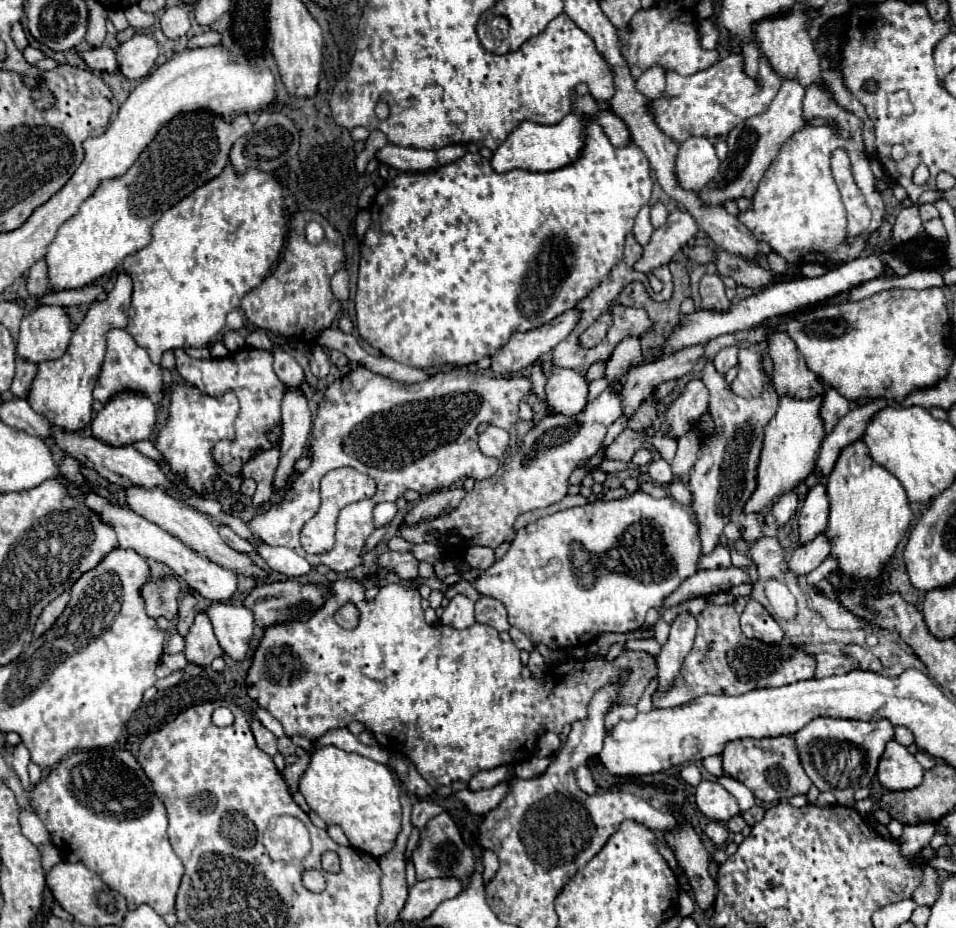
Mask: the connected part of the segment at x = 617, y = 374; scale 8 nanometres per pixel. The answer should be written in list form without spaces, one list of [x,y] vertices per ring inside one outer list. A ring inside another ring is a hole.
[[[627,337],[623,339],[617,349],[613,351],[611,359],[607,361],[607,371],[605,371],[605,377],[609,381],[609,387],[623,381],[625,375],[635,369],[637,365],[641,365],[641,345],[639,345],[639,339],[635,337]]]

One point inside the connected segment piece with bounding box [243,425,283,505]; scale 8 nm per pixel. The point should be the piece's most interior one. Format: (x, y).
(261, 469)

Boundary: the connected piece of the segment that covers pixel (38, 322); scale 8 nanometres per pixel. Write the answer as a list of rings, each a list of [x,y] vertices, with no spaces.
[[[37,307],[21,321],[17,357],[43,363],[59,359],[71,339],[71,321],[65,307]]]

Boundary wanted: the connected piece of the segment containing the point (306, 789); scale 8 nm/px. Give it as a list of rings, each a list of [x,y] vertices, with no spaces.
[[[333,745],[315,751],[299,781],[299,791],[311,811],[327,825],[339,825],[351,845],[373,857],[381,857],[393,849],[401,831],[399,787],[387,765],[357,753],[341,751]]]

